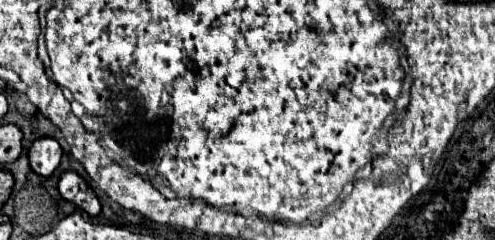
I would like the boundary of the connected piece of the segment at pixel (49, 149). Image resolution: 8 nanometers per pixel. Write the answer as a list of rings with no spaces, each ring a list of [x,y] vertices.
[[[51,137],[37,139],[29,149],[29,163],[37,175],[49,177],[61,161],[61,145]]]

